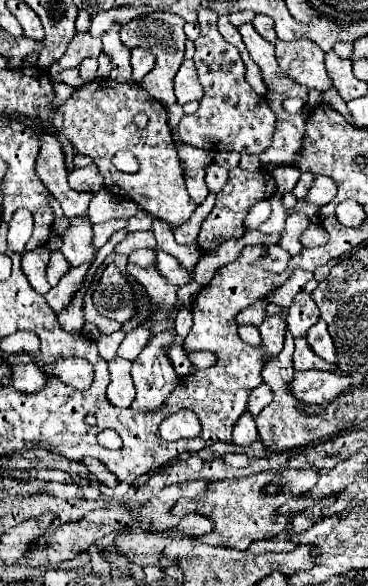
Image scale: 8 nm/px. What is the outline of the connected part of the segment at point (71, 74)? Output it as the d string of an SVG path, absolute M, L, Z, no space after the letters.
M77 68L63 70L61 74L57 74L57 76L53 78L53 82L65 82L65 84L69 84L69 86L73 86L73 88L79 88L79 86L83 84L83 80L79 78L79 70L77 70Z

